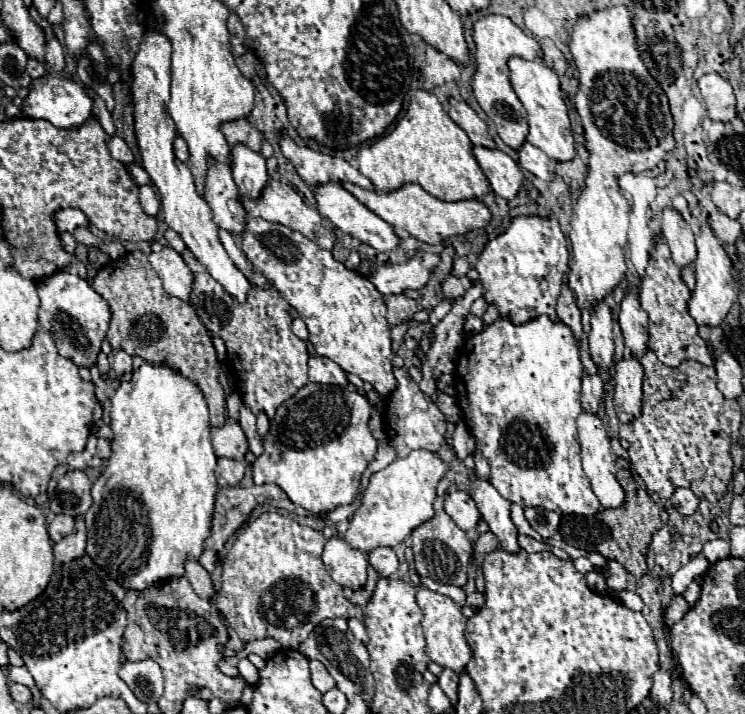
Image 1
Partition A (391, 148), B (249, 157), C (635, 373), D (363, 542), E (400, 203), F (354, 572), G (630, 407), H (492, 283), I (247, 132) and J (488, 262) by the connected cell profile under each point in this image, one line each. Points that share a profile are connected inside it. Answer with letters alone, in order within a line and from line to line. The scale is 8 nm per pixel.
A
B
C G
D
E
F
H J
I

